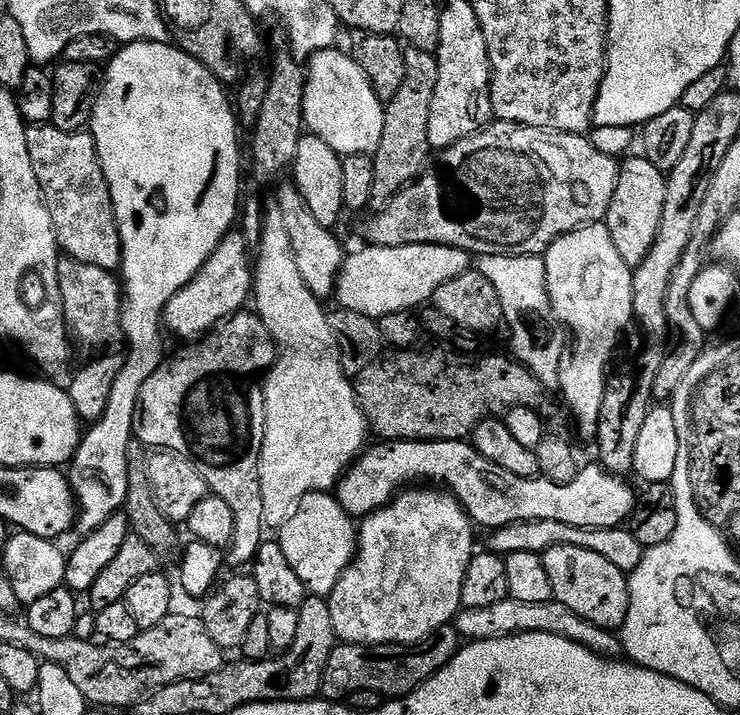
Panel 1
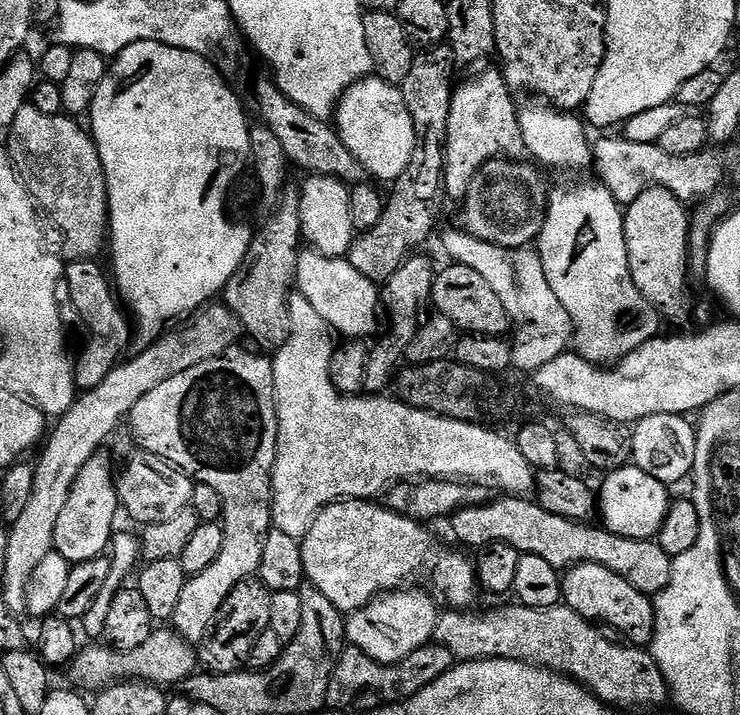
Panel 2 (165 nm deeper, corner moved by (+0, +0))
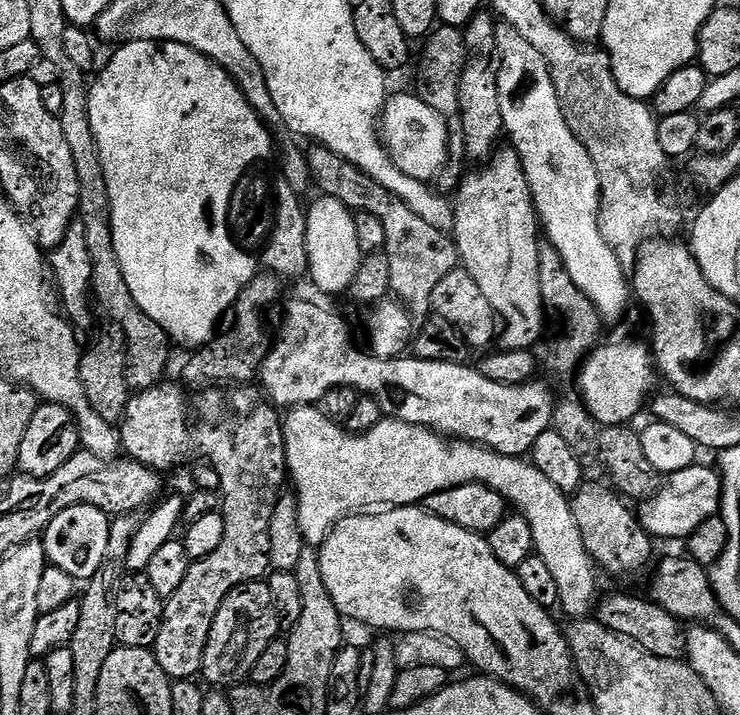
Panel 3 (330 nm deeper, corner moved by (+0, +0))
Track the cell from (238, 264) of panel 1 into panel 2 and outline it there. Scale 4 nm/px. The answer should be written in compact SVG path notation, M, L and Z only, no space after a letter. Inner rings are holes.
M224 302L205 307L199 314L193 315L191 320L189 328L161 335L155 344L136 354L140 356L134 357L129 364L117 364L99 386L87 389L55 421L56 429L53 432L51 429L47 433L44 453L41 454L40 461L35 461L34 464L36 473L34 490L30 490L30 502L26 510L22 510L22 518L15 520L8 529L2 598L10 611L27 613L26 586L30 582L30 574L34 574L38 562L42 562L42 558L46 558L46 554L54 550L55 526L62 515L71 487L78 474L82 474L82 466L86 466L86 462L103 449L100 448L103 444L105 447L111 441L114 429L121 427L123 420L120 419L123 416L124 419L131 417L132 407L136 405L138 398L150 394L150 390L154 390L158 382L166 382L166 378L174 378L174 374L182 374L182 370L190 370L190 366L198 366L198 362L224 355L237 343L236 335L241 335L242 332L240 321Z

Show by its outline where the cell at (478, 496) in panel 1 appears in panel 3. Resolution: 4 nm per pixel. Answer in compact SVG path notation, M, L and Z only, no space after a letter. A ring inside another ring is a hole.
M697 462L691 468L671 473L672 484L665 483L655 496L649 496L639 505L638 519L649 536L657 541L680 540L684 542L704 522L719 513L721 473L715 467L712 468L707 468L703 462Z

